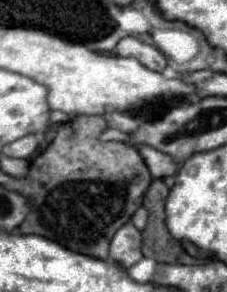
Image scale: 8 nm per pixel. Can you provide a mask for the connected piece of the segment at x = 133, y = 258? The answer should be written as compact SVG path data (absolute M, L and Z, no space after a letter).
M126 223L116 231L114 239L110 241L110 259L128 269L142 257L142 235L132 223Z

